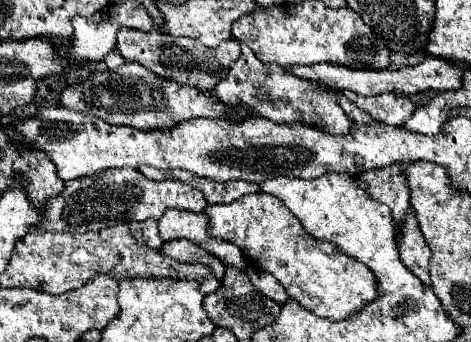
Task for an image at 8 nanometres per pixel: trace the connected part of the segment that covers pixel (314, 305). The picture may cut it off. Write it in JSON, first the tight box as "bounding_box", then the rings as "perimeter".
{"bounding_box":[207,192,377,320],"perimeter":[[[255,192],[229,204],[207,206],[209,234],[237,244],[249,264],[273,274],[301,306],[329,320],[347,320],[377,300],[375,274],[329,242],[315,240],[279,198]]]}

